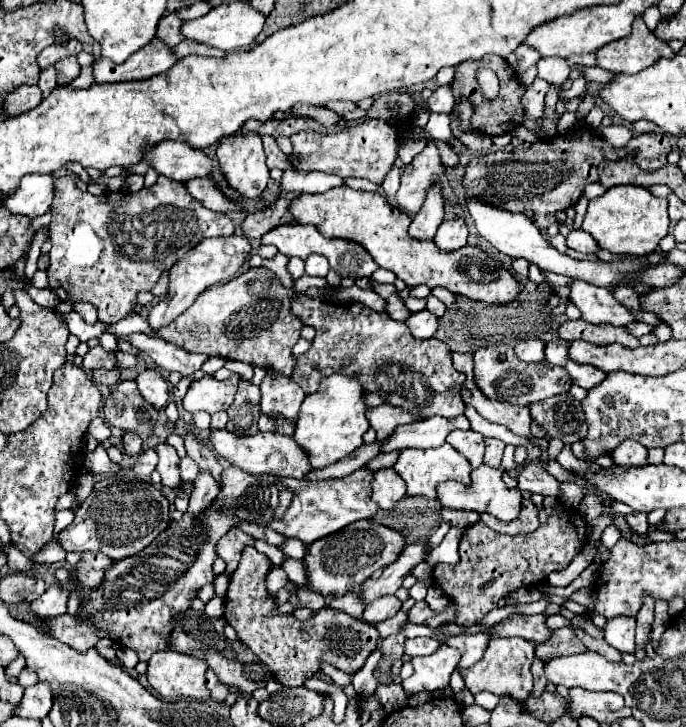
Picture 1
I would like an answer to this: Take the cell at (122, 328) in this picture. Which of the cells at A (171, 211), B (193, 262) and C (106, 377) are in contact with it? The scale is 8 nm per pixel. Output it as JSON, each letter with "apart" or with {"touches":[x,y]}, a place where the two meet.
{"A":{"touches":[122,318]},"B":{"touches":[148,323]},"C":"apart"}

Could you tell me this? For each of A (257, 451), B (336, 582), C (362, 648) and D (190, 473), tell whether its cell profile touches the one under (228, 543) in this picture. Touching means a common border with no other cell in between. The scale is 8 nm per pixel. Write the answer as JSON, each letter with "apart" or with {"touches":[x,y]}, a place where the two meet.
{"A":"apart","B":"apart","C":{"touches":[240,557]},"D":"apart"}

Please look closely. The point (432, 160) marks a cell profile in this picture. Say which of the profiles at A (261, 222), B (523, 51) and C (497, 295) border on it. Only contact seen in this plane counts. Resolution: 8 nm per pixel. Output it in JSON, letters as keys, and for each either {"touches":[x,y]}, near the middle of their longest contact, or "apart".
{"A":"apart","B":"apart","C":{"touches":[402,210]}}

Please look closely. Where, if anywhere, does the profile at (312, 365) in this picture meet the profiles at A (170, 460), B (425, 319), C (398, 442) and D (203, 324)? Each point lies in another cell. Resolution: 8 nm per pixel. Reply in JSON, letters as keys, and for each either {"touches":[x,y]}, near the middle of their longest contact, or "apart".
{"A":"apart","B":{"touches":[414,335]},"C":{"touches":[440,416]},"D":{"touches":[296,314]}}

